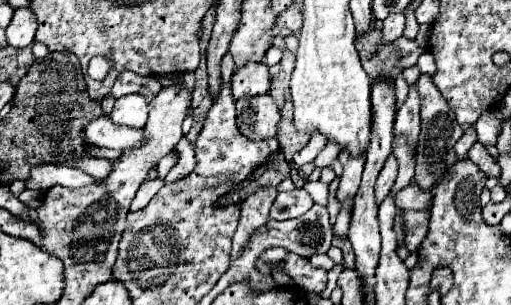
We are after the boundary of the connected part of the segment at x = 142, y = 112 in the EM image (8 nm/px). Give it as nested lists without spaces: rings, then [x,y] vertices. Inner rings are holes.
[[[135,93],[119,97],[109,117],[117,125],[141,129],[147,121],[147,101],[143,95],[135,95]]]

